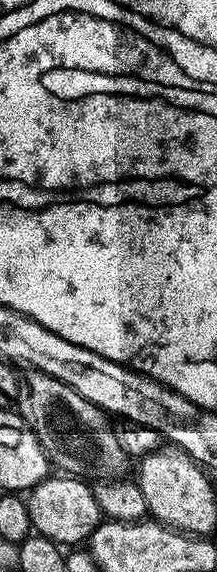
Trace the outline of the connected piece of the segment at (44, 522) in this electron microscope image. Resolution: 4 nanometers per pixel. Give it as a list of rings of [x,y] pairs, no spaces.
[[[51,474],[35,485],[34,488],[29,489],[25,502],[28,506],[31,529],[39,536],[47,536],[49,540],[54,541],[59,546],[67,546],[66,544],[78,546],[81,545],[78,544],[81,540],[82,543],[89,541],[90,536],[96,530],[96,526],[102,523],[104,517],[100,508],[100,502],[96,502],[94,497],[93,487],[89,483],[85,484],[86,482],[85,479],[75,478],[69,474]]]

